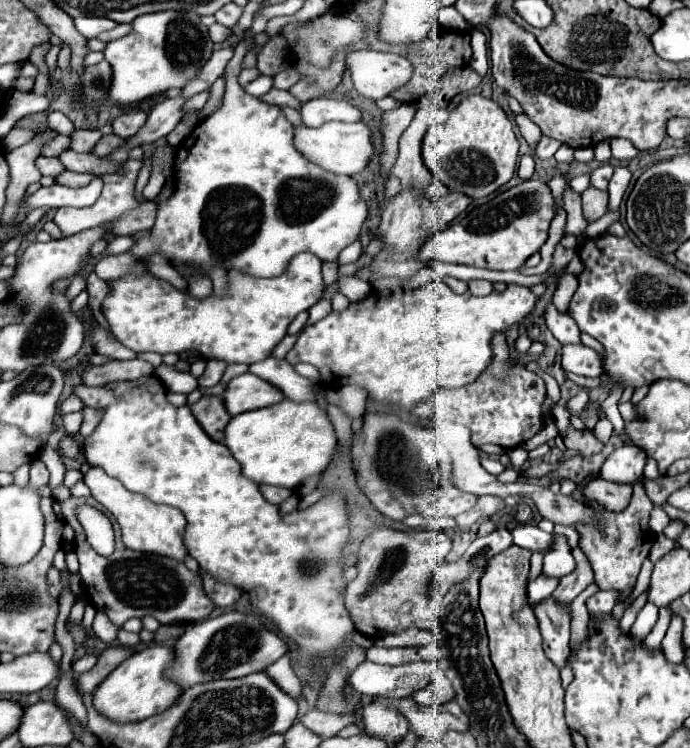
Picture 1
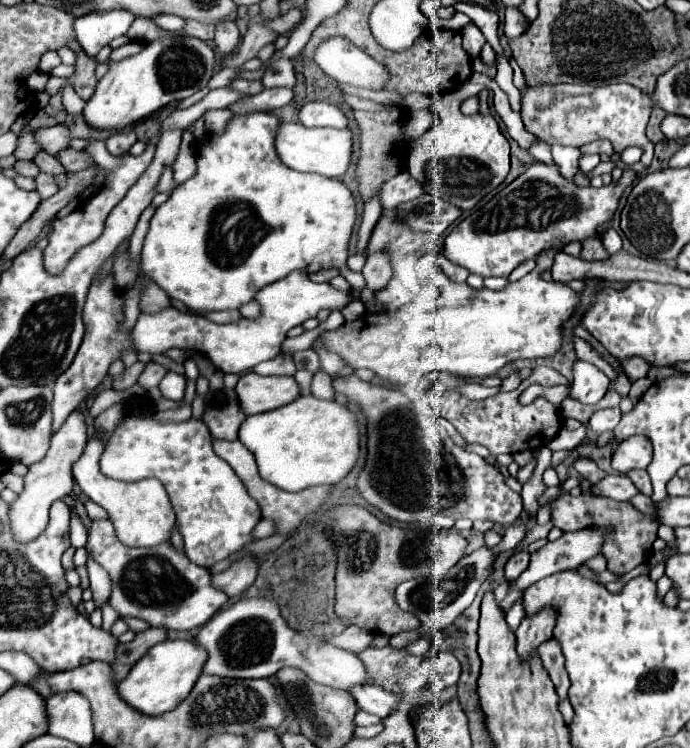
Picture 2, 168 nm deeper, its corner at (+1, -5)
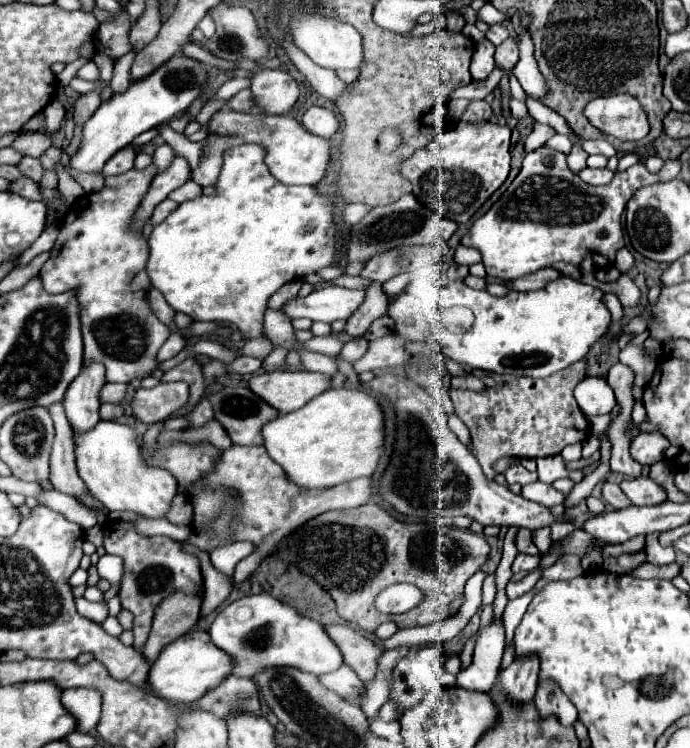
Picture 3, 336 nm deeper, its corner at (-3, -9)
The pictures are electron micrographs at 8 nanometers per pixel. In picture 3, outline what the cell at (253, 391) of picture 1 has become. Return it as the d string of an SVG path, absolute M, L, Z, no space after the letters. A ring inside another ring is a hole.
M261 372L249 380L249 388L279 414L299 410L329 388L331 378L319 372Z

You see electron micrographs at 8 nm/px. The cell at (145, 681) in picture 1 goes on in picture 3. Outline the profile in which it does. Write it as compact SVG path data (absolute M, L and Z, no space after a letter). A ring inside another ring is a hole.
M191 630L161 650L161 656L153 662L149 670L147 686L155 696L167 702L191 704L213 690L225 676L229 676L229 668L233 668L233 662L209 640L209 634L201 630Z

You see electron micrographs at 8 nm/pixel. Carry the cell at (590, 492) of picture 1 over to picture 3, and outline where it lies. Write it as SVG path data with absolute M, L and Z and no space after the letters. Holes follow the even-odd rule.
M637 478L637 480L623 480L621 490L625 496L635 504L635 506L651 506L651 504L661 504L667 496L665 490L655 484L651 478Z

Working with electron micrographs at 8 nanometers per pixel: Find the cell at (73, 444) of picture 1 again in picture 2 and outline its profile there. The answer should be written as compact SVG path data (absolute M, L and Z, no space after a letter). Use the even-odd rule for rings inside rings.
M77 408L77 410L73 410L73 414L69 414L65 424L59 428L59 432L53 434L51 448L47 450L45 458L37 464L29 466L29 474L25 476L25 490L11 504L9 518L11 518L13 536L17 542L29 542L29 540L37 538L45 530L49 506L55 500L61 500L63 496L69 496L73 492L75 480L71 474L71 466L81 458L85 444L87 444L87 416L81 408Z

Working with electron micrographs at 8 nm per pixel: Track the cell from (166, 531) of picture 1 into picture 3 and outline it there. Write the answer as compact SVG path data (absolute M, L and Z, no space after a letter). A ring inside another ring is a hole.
M101 420L93 430L77 436L75 434L75 458L77 472L89 492L109 510L135 512L143 518L159 520L165 518L171 502L177 494L177 480L163 468L149 468L141 462L141 450L137 434L131 426L119 422Z

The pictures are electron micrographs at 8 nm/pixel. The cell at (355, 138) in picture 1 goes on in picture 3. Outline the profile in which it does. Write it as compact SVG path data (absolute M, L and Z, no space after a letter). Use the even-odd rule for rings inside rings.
M221 110L211 118L211 130L207 136L209 144L205 148L203 162L199 164L197 170L193 170L195 178L201 186L211 186L215 184L219 170L221 170L221 156L227 148L239 146L243 142L253 142L253 144L263 144L267 148L267 166L271 174L283 182L283 184L319 184L325 174L327 166L331 162L331 140L315 136L307 132L295 118L291 116L251 116L251 114L241 114L233 110Z

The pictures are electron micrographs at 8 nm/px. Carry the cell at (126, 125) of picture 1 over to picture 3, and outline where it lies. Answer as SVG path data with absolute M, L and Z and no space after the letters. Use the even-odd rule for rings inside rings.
M125 146L119 152L115 152L103 166L103 176L113 176L113 174L123 174L133 168L135 160L135 150L133 146Z

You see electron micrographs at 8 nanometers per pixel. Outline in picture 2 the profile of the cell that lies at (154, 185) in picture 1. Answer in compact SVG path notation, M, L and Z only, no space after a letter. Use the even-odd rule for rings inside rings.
M167 168L159 180L159 186L157 186L157 192L173 192L175 188L175 180L173 180L173 170Z

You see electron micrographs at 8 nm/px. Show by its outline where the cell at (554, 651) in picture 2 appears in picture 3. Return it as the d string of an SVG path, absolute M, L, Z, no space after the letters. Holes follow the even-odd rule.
M545 678L537 684L535 706L541 716L553 714L561 720L561 724L573 726L573 722L577 720L577 710L573 708L573 702L563 694L561 686L551 678L549 680Z

